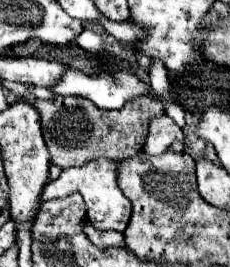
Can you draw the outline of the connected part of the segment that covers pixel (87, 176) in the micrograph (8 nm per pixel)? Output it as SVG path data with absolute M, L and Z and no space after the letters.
M97 159L97 161L89 161L83 167L73 167L73 169L63 169L61 175L55 181L49 181L41 193L40 202L37 206L37 212L43 202L54 199L63 198L75 191L79 191L85 199L87 205L87 217L89 223L101 231L107 229L115 229L115 231L125 231L129 219L131 219L131 203L129 199L121 193L119 185L117 185L117 161L109 161L109 159Z

